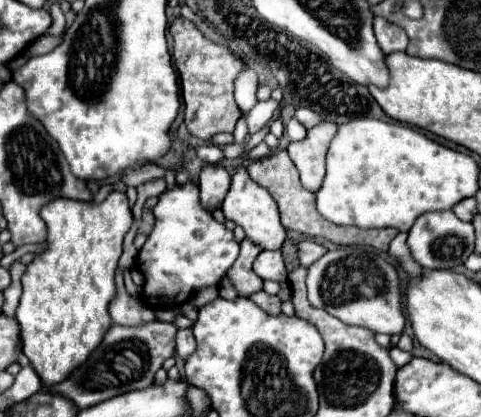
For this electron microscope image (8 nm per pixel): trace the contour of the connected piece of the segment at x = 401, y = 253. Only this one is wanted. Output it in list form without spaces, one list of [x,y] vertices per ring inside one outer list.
[[[398,233],[392,243],[390,243],[390,249],[388,249],[388,255],[392,259],[398,261],[398,265],[408,273],[411,277],[419,277],[422,274],[422,267],[418,267],[418,263],[412,259],[410,255],[410,249],[406,245],[406,237],[408,233]]]

